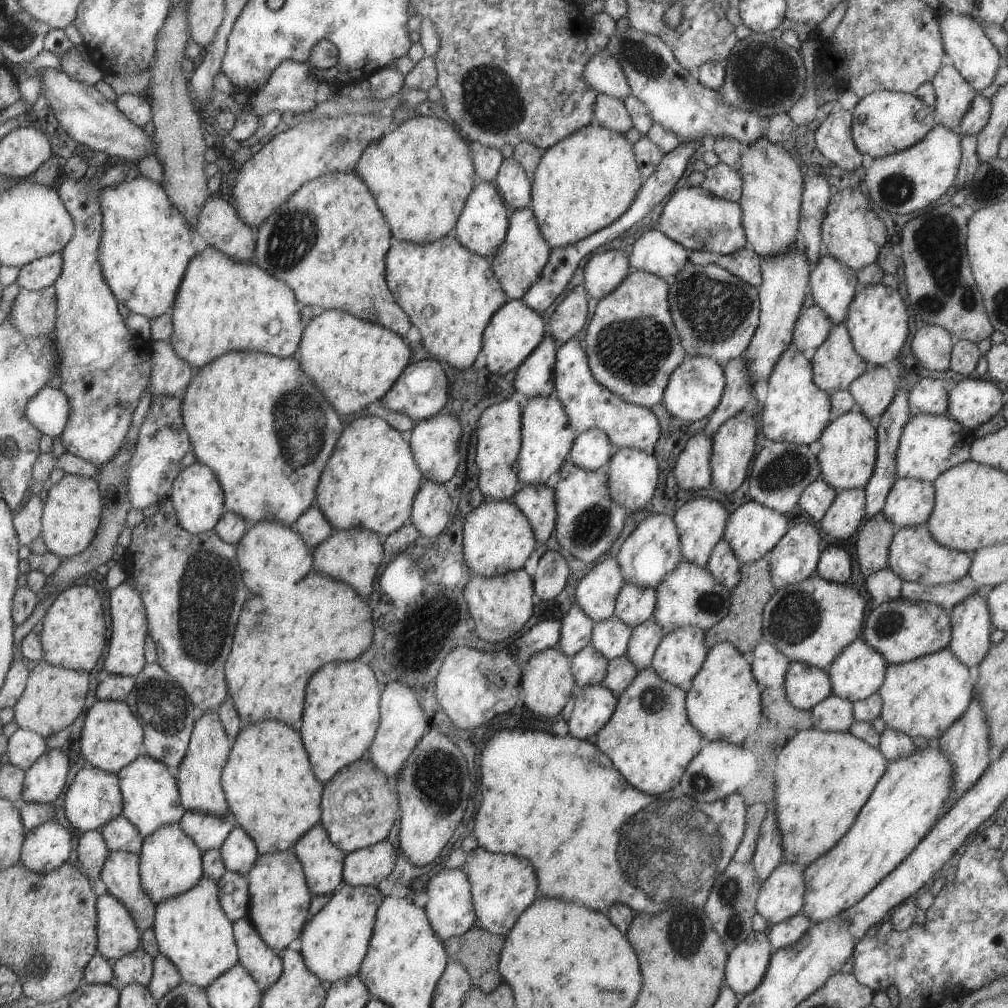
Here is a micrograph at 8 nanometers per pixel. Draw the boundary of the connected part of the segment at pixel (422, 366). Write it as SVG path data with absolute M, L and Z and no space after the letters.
M435 358L411 361L403 372L399 374L393 386L377 401L377 405L391 412L406 414L411 420L418 422L431 418L443 411L448 402L451 402L451 384L446 378L446 367Z

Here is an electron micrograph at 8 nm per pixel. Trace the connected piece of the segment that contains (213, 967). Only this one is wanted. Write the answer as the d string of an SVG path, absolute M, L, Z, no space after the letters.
M203 874L189 890L155 904L152 929L158 952L173 963L186 983L205 988L238 961L232 922L220 907L218 884Z

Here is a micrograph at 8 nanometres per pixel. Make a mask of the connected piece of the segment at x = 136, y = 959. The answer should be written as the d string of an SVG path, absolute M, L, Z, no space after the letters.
M140 946L133 952L111 962L114 977L123 983L148 986L152 975L152 958Z

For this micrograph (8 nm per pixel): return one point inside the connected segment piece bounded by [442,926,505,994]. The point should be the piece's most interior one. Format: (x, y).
(477, 950)

